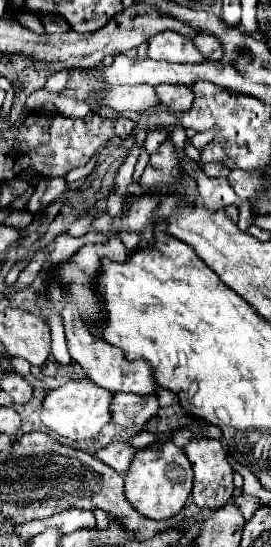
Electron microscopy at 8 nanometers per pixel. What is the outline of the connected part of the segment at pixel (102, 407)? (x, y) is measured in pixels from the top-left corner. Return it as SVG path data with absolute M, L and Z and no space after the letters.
M78 378L78 380L70 380L68 384L52 390L42 404L42 424L64 436L70 438L74 442L84 442L90 440L92 436L96 436L100 432L100 428L108 422L112 422L112 400L114 400L114 392L112 390L104 390L100 386L96 386L94 382L90 382L90 378Z

